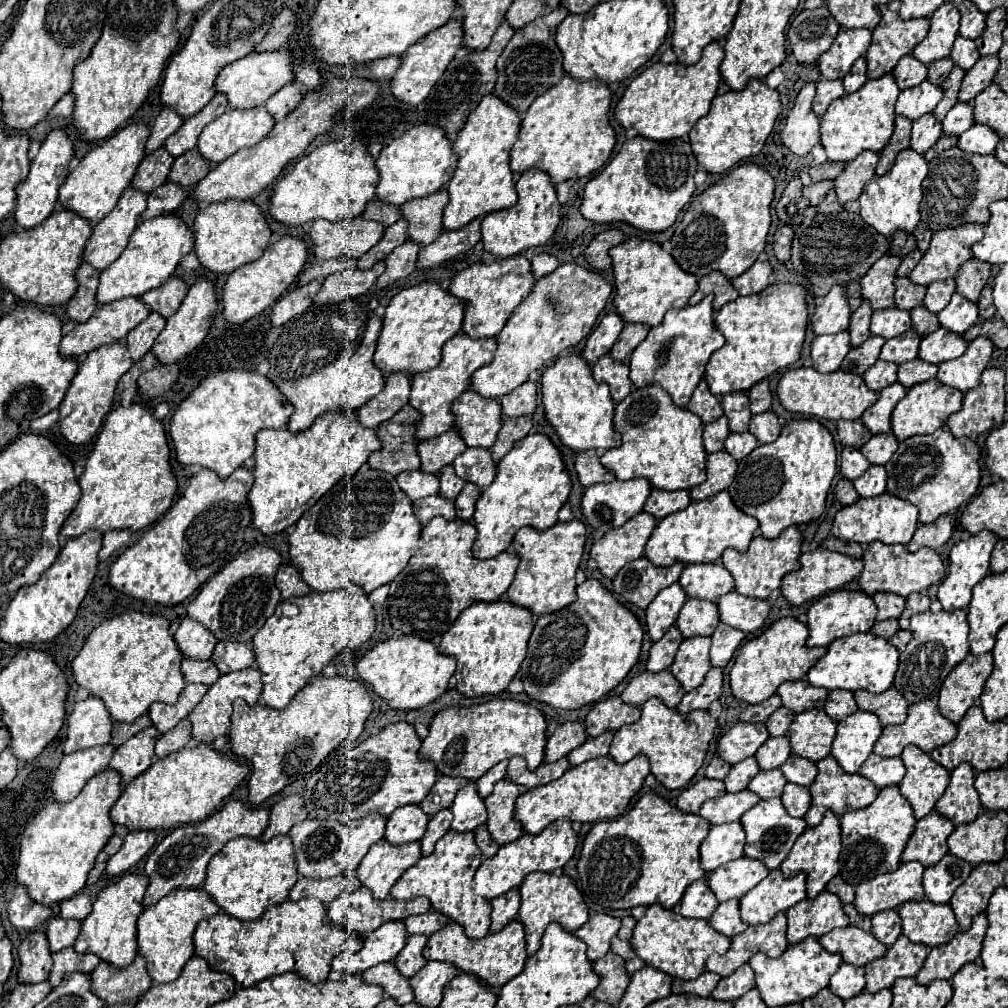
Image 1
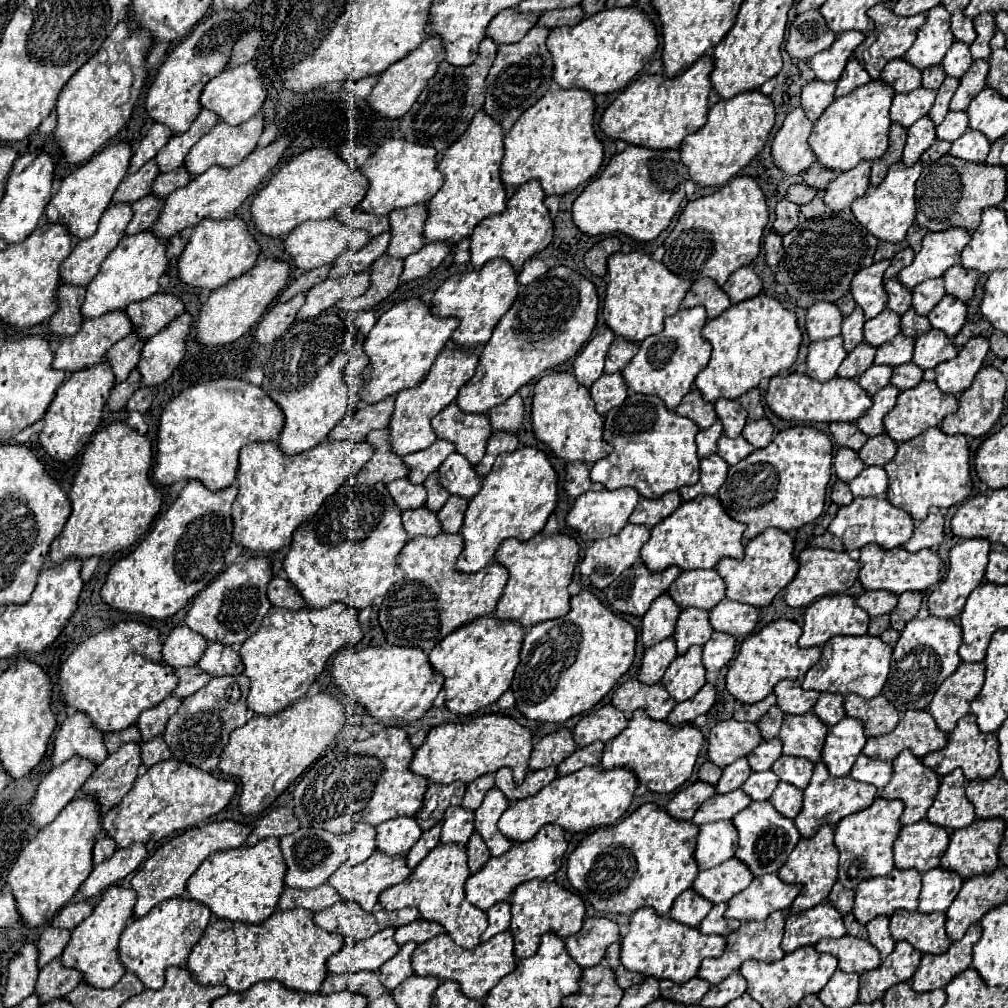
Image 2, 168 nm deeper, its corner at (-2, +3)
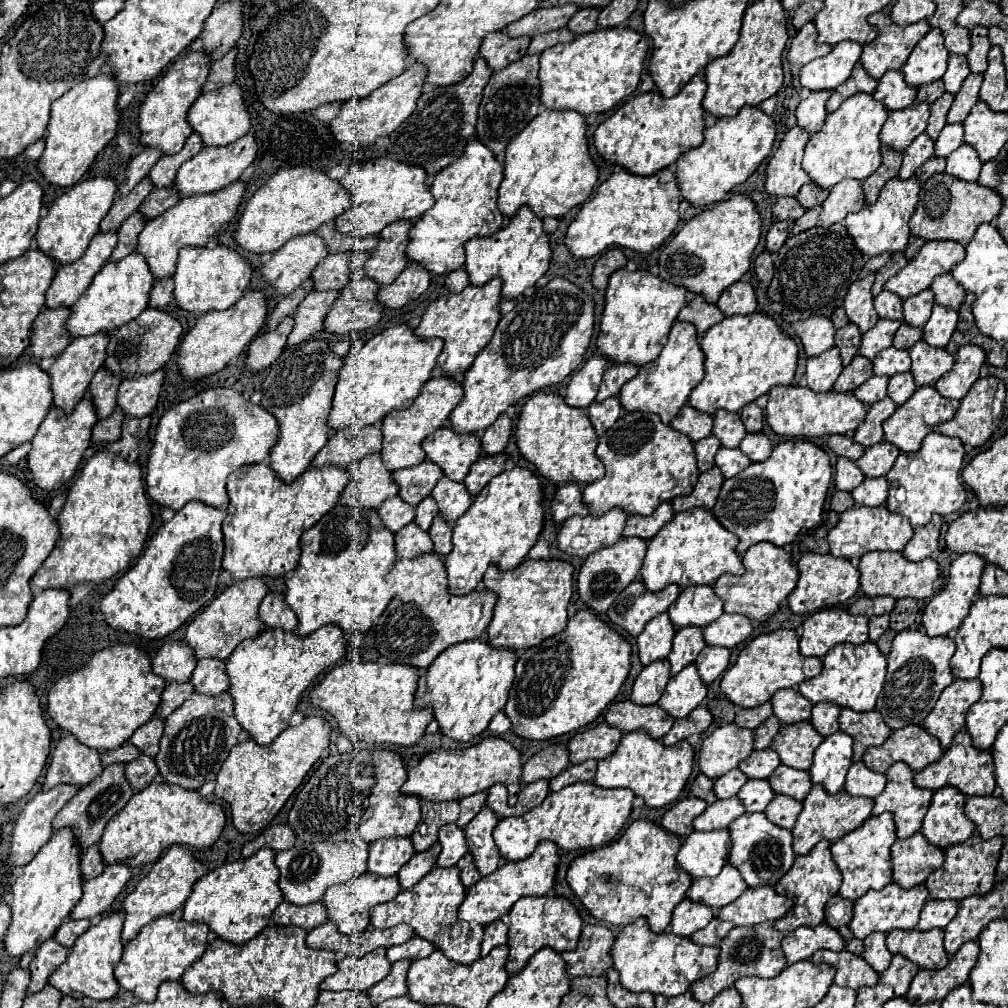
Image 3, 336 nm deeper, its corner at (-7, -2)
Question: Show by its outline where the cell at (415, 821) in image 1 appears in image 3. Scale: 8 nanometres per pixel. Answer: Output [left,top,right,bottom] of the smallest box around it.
[367,836,415,876]

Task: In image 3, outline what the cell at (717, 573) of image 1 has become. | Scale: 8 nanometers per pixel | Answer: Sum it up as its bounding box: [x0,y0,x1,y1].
[667,586,723,628]

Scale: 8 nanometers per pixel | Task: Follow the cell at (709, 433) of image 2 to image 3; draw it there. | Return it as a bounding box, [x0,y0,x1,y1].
[695,436,721,472]

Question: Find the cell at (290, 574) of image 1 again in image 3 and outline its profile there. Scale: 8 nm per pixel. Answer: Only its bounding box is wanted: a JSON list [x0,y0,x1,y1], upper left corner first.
[259,592,297,630]

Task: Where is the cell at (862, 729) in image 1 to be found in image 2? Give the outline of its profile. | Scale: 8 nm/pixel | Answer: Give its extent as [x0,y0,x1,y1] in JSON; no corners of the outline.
[822,717,864,777]

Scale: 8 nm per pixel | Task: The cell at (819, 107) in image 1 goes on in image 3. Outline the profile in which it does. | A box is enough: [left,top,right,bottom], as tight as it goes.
[797,92,831,132]

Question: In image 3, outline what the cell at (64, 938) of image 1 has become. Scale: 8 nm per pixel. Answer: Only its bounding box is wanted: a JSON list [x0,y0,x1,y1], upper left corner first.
[27,938,67,994]

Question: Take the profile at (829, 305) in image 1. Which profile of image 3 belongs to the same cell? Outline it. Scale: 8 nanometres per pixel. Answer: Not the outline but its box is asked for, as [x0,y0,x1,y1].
[795,316,835,356]

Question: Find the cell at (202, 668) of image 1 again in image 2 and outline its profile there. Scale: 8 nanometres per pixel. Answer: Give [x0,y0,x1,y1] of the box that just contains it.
[172,665,210,699]

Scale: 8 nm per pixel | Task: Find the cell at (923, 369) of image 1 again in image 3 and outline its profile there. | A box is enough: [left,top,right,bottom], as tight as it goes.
[887,372,917,406]

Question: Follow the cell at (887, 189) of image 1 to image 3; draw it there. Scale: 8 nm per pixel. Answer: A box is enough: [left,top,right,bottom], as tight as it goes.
[843,176,919,256]

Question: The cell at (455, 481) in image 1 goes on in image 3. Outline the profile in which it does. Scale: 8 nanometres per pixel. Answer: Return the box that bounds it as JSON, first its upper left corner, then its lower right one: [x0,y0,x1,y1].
[415,496,439,530]

